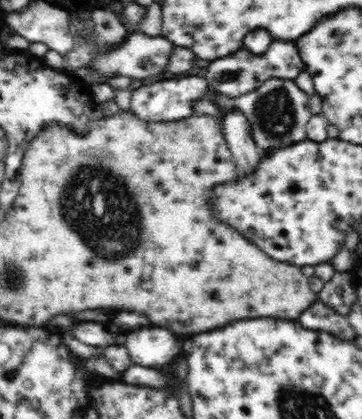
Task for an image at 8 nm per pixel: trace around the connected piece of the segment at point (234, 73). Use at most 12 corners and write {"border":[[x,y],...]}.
{"border":[[294,41],[210,61],[209,88],[243,96],[270,78],[305,71]]}

